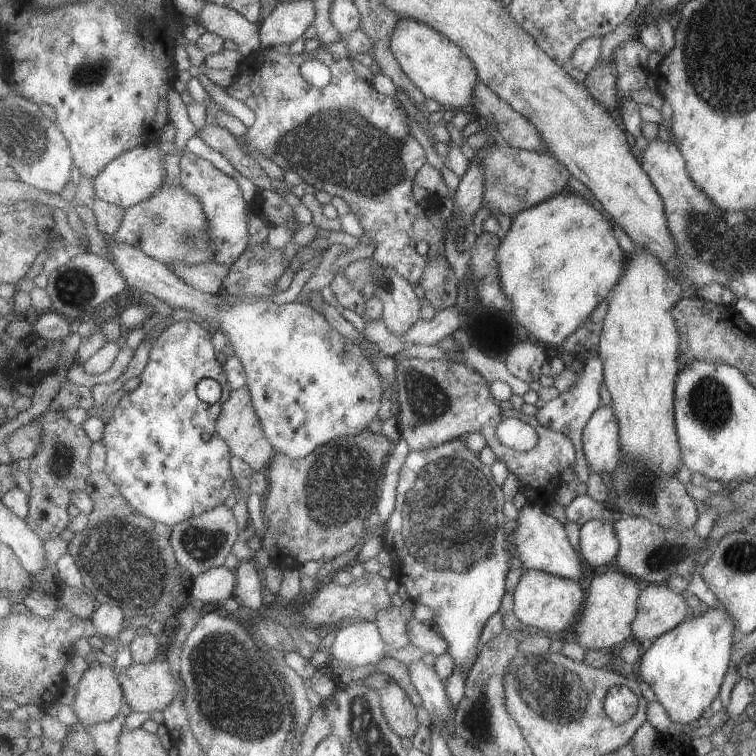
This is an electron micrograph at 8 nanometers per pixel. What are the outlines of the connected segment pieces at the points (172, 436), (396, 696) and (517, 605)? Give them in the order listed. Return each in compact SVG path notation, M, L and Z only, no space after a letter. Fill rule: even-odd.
M192 316L186 317L184 320L174 319L168 323L167 328L165 328L151 344L148 363L140 375L139 386L134 391L126 393L125 396L120 399L111 418L109 418L109 422L105 424L103 432L102 442L107 454L104 471L109 475L109 478L112 478L113 482L116 482L125 498L127 498L141 514L152 518L155 522L171 525L172 527L194 516L199 516L207 511L213 510L218 506L223 506L225 500L227 500L227 496L233 492L235 478L233 477L233 470L231 470L231 457L233 457L232 448L218 433L220 414L223 412L224 404L231 398L232 388L231 384L229 384L229 378L227 378L227 372L225 372L224 363L217 360L217 352L215 352L215 346L213 346L213 340L211 340L211 338L213 338L213 331L205 326L199 319L193 318ZM204 378L212 378L221 386L222 395L216 403L205 403L199 398L199 394L197 394L197 384Z
M375 672L363 680L369 688L379 692L381 704L383 704L383 709L391 728L401 738L410 739L413 736L413 732L415 732L415 728L417 728L415 708L409 702L409 698L407 698L407 694L401 688L400 683L381 672Z
M526 569L512 591L512 609L522 624L566 638L582 610L584 589L583 584L577 580L553 576L541 570Z

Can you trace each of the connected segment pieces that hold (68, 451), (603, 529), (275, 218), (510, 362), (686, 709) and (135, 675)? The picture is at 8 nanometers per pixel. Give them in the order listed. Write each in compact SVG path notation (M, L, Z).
M47 408L31 422L37 422L41 426L43 440L35 458L29 460L31 490L30 513L27 521L33 532L47 542L57 538L65 528L69 527L72 520L69 517L72 494L76 491L85 491L88 487L88 478L92 473L89 466L89 452L91 452L93 440L83 430L83 426L73 424L63 410Z
M588 520L579 528L579 556L589 571L611 563L618 546L612 522Z
M257 188L253 198L253 211L269 229L275 226L300 226L295 218L295 207L275 190Z
M519 338L507 353L504 365L509 374L512 374L521 382L534 384L540 376L541 364L546 361L542 347L535 345L532 341Z
M723 606L709 607L701 615L693 609L679 626L674 626L671 630L654 639L651 646L641 656L637 674L641 682L645 682L649 686L655 700L663 706L672 724L678 723L687 726L689 722L697 722L705 708L709 708L709 704L718 695L721 680L723 680L727 666L729 666L732 653L731 644L736 639L734 631L733 620L723 610Z
M159 657L153 664L133 664L127 670L117 670L125 692L126 703L134 712L162 712L173 704L177 694L185 693L186 684L171 670L169 660Z

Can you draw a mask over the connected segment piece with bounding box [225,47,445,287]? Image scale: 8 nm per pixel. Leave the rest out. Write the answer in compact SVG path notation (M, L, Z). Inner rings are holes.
M262 48L242 61L234 80L225 92L245 103L255 114L255 123L247 128L245 134L249 147L263 152L285 171L294 170L301 174L303 183L311 184L333 197L345 198L367 230L367 239L376 241L373 257L378 265L384 268L393 266L395 272L405 276L405 280L416 287L425 262L443 256L443 252L433 252L431 256L419 255L414 245L421 240L429 243L440 239L445 219L437 214L435 208L431 210L427 200L415 202L411 196L415 173L426 160L423 148L409 134L403 104L397 98L377 92L371 81L363 80L355 72L351 60L347 57L336 59L327 48L288 55L277 52L275 48ZM311 59L319 60L329 68L331 79L326 87L317 88L303 78L301 64Z

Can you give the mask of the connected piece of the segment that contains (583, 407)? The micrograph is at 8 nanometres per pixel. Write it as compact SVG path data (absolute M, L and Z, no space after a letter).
M596 355L595 357L588 358L583 368L581 368L581 371L577 373L575 384L573 384L571 388L567 388L565 392L558 394L558 396L552 400L545 402L540 408L537 408L533 415L533 418L535 418L541 426L553 432L565 434L565 436L571 440L575 451L575 462L573 462L573 468L571 468L574 473L574 478L571 485L585 482L587 476L589 476L589 468L587 468L587 462L585 462L585 456L583 456L582 430L587 420L591 418L591 414L593 414L595 409L599 408L601 404L601 402L599 402L598 390L602 381L602 372L603 366L601 366L599 357Z

